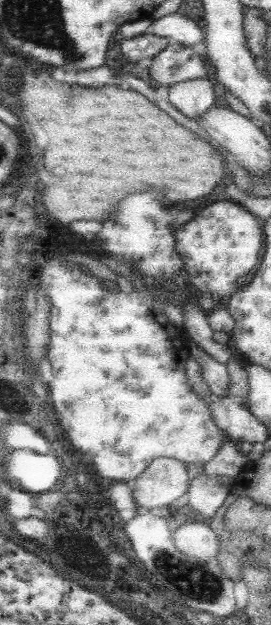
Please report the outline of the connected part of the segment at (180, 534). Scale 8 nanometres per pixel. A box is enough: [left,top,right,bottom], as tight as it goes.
[171,522,219,560]

